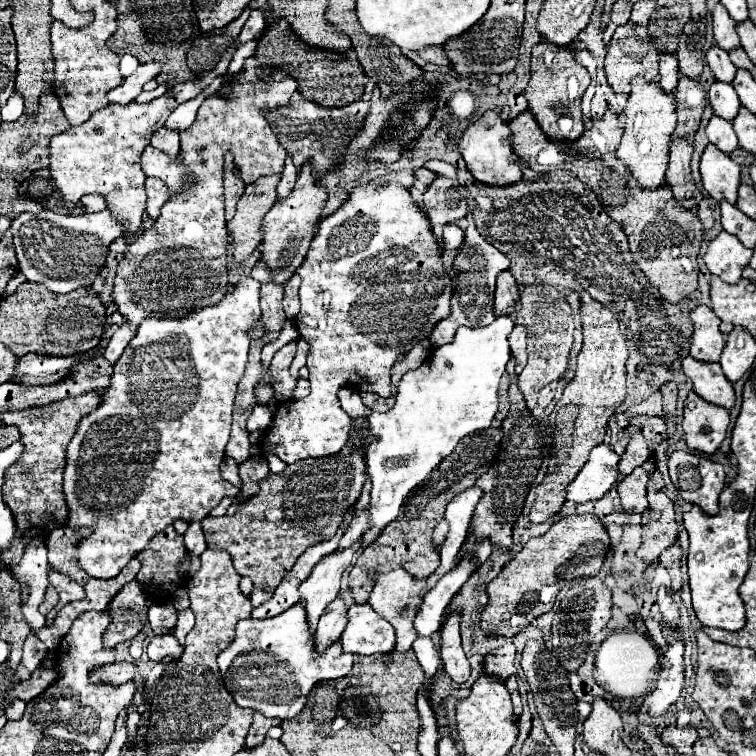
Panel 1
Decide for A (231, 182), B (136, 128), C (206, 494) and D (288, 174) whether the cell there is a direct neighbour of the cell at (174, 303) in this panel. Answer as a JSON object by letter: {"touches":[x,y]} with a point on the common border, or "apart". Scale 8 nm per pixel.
{"A":{"touches":[223,184]},"B":{"touches":[140,161]},"C":{"touches":[187,314]},"D":{"touches":[283,164]}}

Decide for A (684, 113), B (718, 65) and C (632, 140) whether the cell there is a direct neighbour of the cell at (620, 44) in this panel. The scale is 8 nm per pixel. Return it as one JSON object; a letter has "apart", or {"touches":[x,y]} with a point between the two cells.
{"A":"apart","B":"apart","C":{"touches":[632,79]}}

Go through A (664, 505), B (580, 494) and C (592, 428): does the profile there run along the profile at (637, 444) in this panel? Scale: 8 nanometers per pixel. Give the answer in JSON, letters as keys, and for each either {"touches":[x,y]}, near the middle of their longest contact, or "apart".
{"A":"apart","B":{"touches":[618,467]},"C":"apart"}

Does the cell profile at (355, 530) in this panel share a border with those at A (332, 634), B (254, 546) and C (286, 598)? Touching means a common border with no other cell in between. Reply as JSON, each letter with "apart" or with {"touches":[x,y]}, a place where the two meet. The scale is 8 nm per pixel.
{"A":"apart","B":{"touches":[361,490]},"C":{"touches":[347,528]}}

